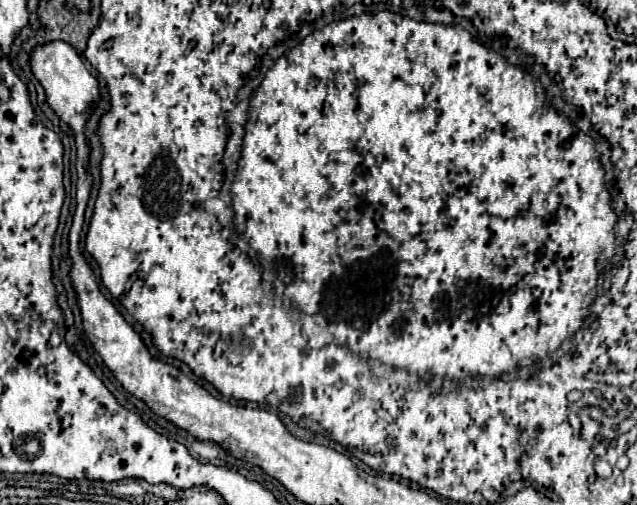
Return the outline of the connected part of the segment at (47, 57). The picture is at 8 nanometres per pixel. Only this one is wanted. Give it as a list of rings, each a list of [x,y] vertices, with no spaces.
[[[52,41],[48,45],[36,47],[36,51],[32,53],[30,67],[32,67],[32,73],[36,75],[36,79],[42,83],[42,87],[46,91],[46,101],[50,103],[50,107],[56,111],[56,115],[62,121],[66,121],[72,127],[78,153],[90,153],[84,129],[86,129],[88,117],[92,115],[92,109],[96,107],[96,103],[100,99],[98,79],[88,73],[80,55],[74,51],[72,45],[68,45],[64,41]]]

